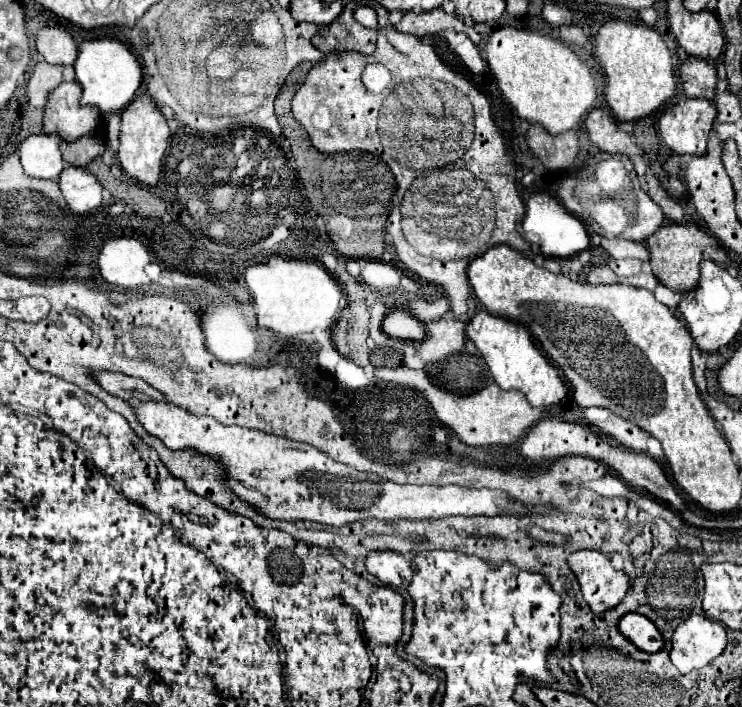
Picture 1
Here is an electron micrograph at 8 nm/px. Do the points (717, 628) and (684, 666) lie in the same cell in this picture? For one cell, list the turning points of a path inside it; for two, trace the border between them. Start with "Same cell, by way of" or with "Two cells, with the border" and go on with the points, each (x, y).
Same cell, by way of (720, 633)

